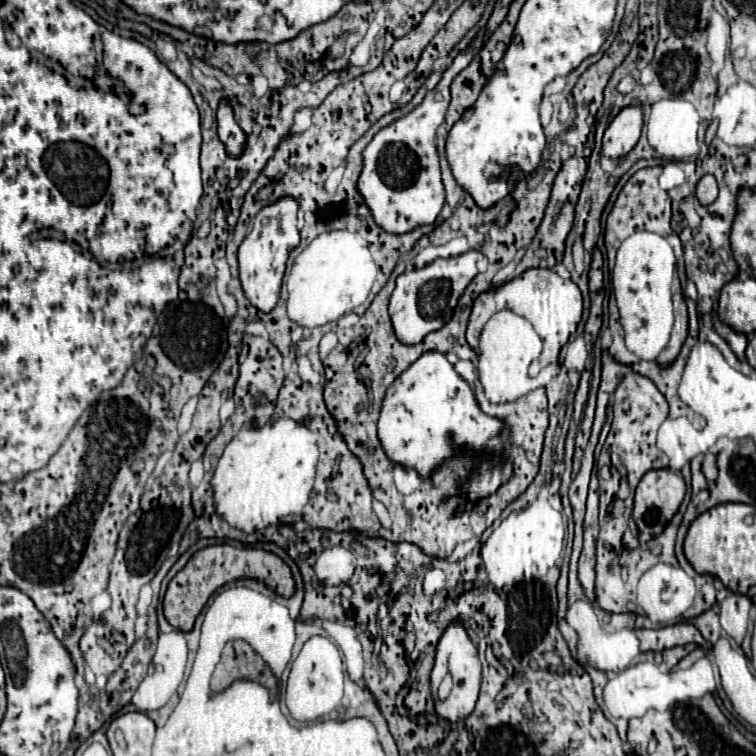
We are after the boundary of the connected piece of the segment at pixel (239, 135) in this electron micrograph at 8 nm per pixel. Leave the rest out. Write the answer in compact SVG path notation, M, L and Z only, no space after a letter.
M222 99L222 103L218 105L216 117L218 117L218 137L220 137L220 141L228 147L228 153L230 153L230 155L238 157L238 155L242 153L244 133L242 133L242 129L236 125L232 107L230 107L230 103L228 103L226 99Z

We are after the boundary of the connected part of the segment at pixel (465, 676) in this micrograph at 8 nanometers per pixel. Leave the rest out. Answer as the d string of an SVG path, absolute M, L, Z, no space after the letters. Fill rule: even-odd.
M454 619L442 633L440 641L436 647L436 665L432 669L432 695L434 695L434 703L436 703L436 713L448 721L458 721L462 717L468 717L474 711L474 705L478 701L478 691L480 691L480 671L482 671L482 663L478 659L478 649L472 643L466 627L462 625L460 619ZM446 673L452 673L454 679L454 687L452 693L442 701L438 699L438 685L444 679Z

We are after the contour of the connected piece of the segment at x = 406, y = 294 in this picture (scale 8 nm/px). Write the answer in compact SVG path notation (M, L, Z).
M472 249L456 257L440 257L422 269L412 269L398 275L396 289L390 297L390 317L396 337L402 343L420 343L430 331L436 331L450 321L460 295L478 273L476 261L480 257L482 253Z

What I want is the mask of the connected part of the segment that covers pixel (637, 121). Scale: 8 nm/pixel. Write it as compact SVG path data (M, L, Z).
M640 107L622 109L614 121L608 125L602 139L602 157L624 157L628 155L640 139L642 131L642 111Z

